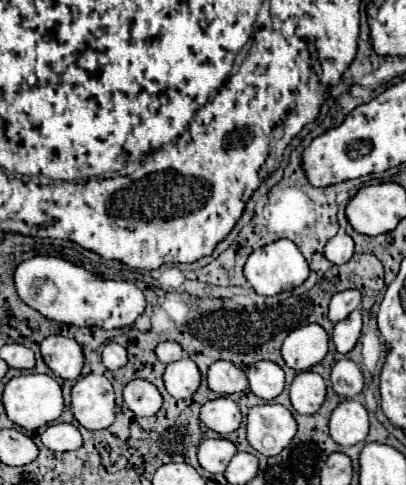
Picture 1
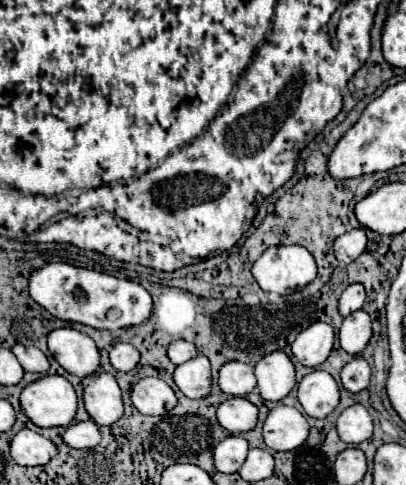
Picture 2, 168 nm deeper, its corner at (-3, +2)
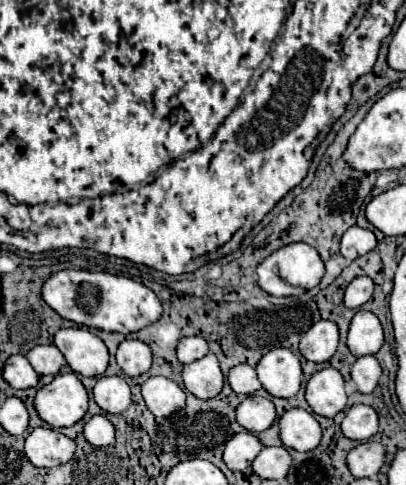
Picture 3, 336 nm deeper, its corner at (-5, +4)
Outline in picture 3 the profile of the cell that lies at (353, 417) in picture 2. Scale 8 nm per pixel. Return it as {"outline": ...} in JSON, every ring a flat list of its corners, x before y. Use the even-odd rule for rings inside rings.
{"outline":[[353,405,341,421,341,431,347,439,355,439,355,441,371,439,377,433,375,409,367,405]]}

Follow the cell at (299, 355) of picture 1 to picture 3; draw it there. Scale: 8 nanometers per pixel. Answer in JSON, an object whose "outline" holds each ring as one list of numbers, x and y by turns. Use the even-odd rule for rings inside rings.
{"outline":[[317,321,309,331,307,339,299,341,299,351,307,361,325,363,335,355,339,343,339,331,333,321]]}

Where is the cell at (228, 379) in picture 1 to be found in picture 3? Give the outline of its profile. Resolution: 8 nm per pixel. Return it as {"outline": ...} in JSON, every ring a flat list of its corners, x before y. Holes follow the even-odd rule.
{"outline":[[241,363,241,365,235,365,229,375,227,375,227,381,231,385,231,389,235,393,243,393,243,395,251,395,255,393,257,389,261,389,261,383,257,379,257,373,251,365,247,363]]}

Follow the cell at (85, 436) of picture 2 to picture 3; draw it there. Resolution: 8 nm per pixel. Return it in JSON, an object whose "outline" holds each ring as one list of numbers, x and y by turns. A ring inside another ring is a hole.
{"outline":[[93,415,83,427,83,435,95,447,105,447,115,441,115,429,105,415]]}

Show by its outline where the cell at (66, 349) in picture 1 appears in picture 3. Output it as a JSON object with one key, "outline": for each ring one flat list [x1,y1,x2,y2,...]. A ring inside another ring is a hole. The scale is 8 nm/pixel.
{"outline":[[83,327,59,329,55,333,53,343,63,353,67,365,75,373,83,377,97,377,105,373,109,363,107,347,89,329,83,329]]}

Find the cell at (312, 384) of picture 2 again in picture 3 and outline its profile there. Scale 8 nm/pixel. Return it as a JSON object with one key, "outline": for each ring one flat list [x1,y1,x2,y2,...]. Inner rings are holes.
{"outline":[[333,367,317,371,305,387,305,397,313,413,321,417,335,417,347,405,345,381]]}

